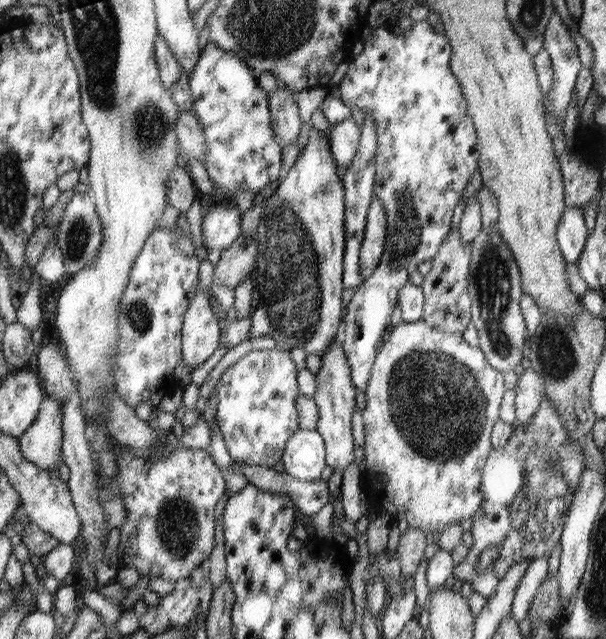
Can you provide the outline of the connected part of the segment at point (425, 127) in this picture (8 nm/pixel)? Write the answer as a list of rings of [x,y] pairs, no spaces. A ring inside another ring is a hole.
[[[427,20],[420,22],[413,22],[413,25],[408,31],[401,32],[396,37],[392,30],[386,29],[386,26],[374,27],[370,36],[363,40],[364,46],[362,53],[355,58],[352,58],[352,62],[348,66],[348,72],[342,79],[339,87],[336,90],[345,106],[356,107],[361,110],[364,115],[370,116],[374,127],[377,130],[377,151],[375,154],[375,176],[374,176],[374,193],[383,202],[387,214],[387,248],[385,249],[382,261],[379,262],[377,270],[373,276],[364,279],[364,282],[356,288],[354,291],[353,299],[348,304],[345,312],[345,317],[342,321],[345,322],[344,330],[344,347],[347,361],[352,371],[353,385],[358,387],[358,390],[366,390],[371,380],[371,373],[373,370],[373,362],[377,358],[377,350],[382,344],[382,338],[386,334],[386,328],[390,326],[390,318],[392,318],[392,310],[397,306],[398,300],[400,300],[400,290],[409,281],[409,276],[412,272],[416,272],[417,266],[421,262],[431,261],[437,256],[438,249],[449,234],[450,222],[452,222],[452,210],[456,206],[456,202],[462,198],[464,194],[464,188],[472,176],[472,172],[475,172],[476,168],[480,165],[480,136],[476,136],[477,132],[474,132],[474,124],[469,118],[468,114],[468,100],[464,96],[464,88],[461,87],[460,80],[453,74],[453,70],[450,70],[450,44],[448,44],[448,38],[444,34],[438,34]]]

